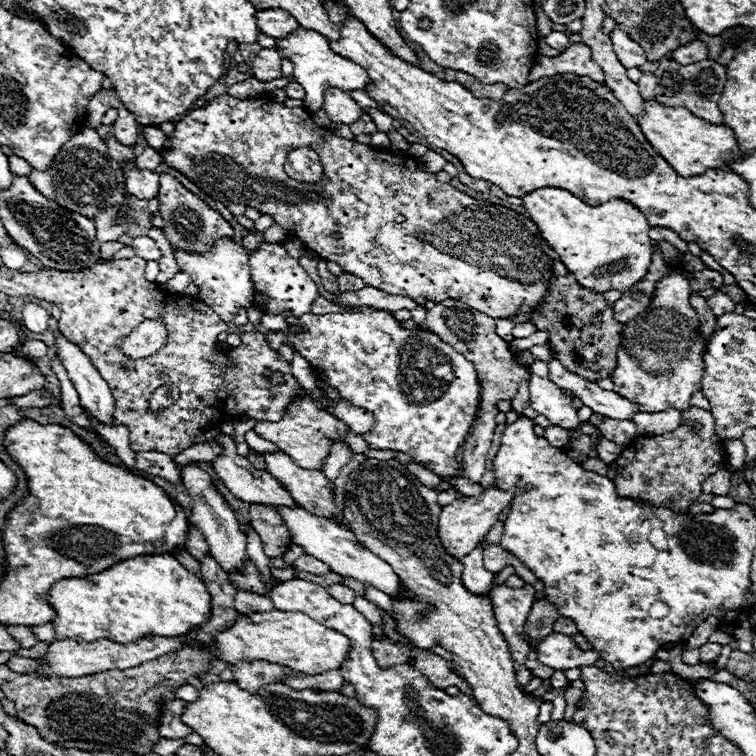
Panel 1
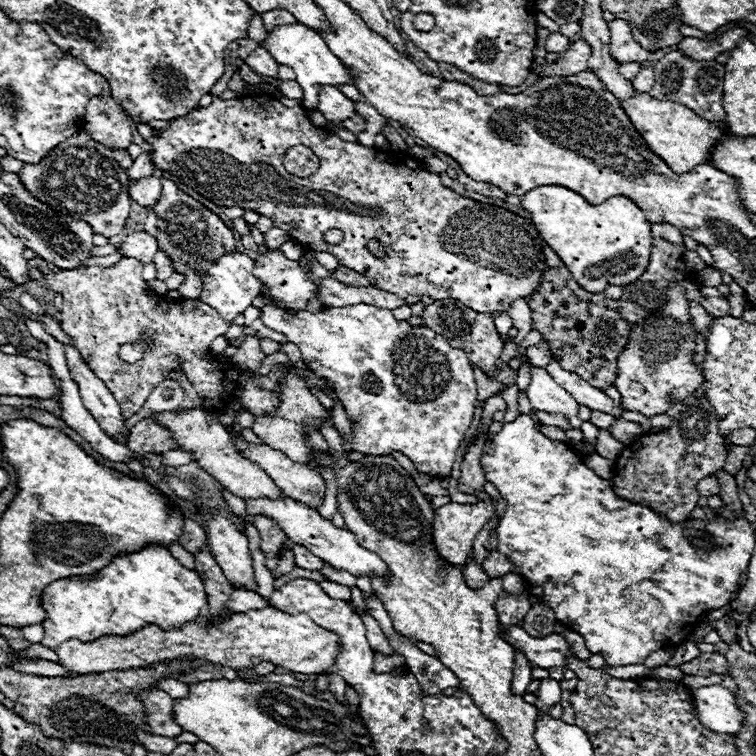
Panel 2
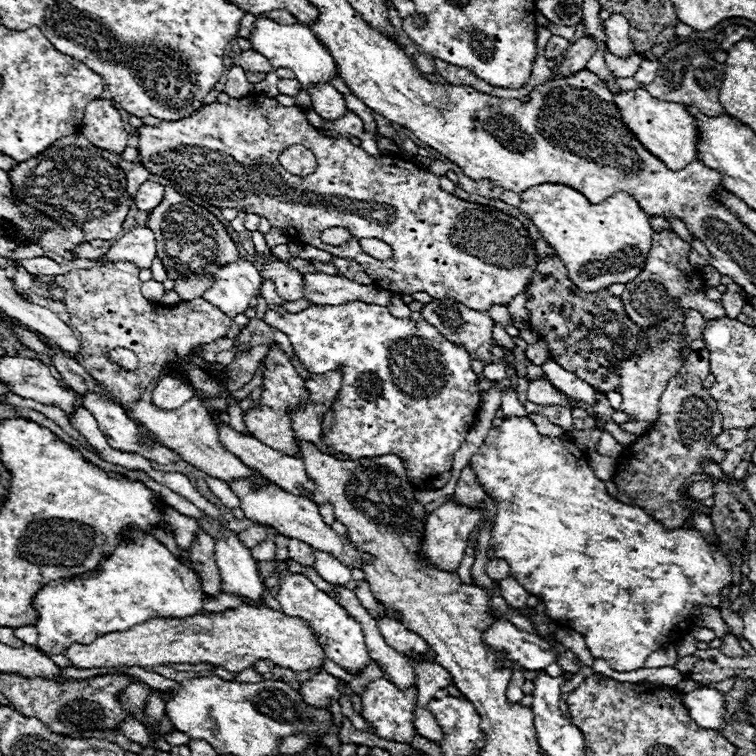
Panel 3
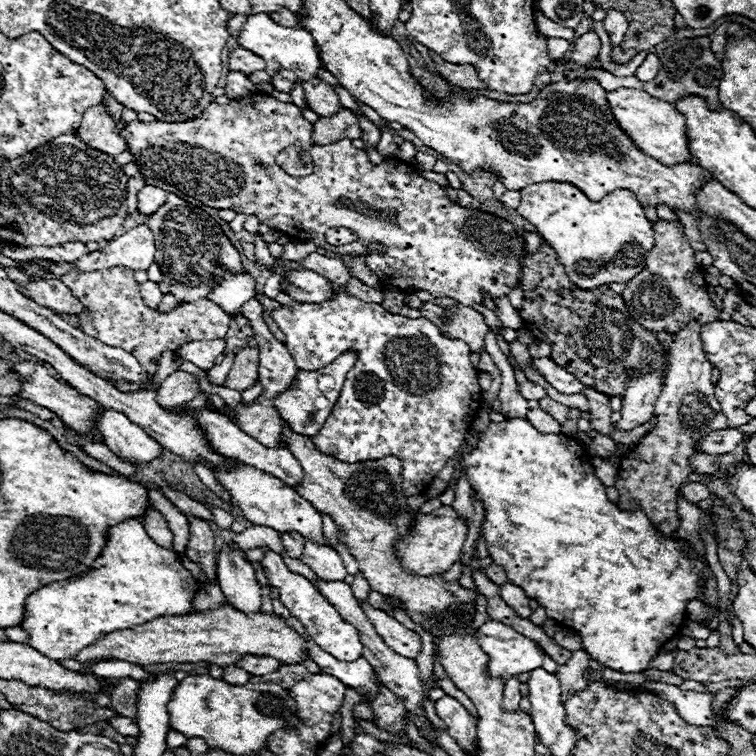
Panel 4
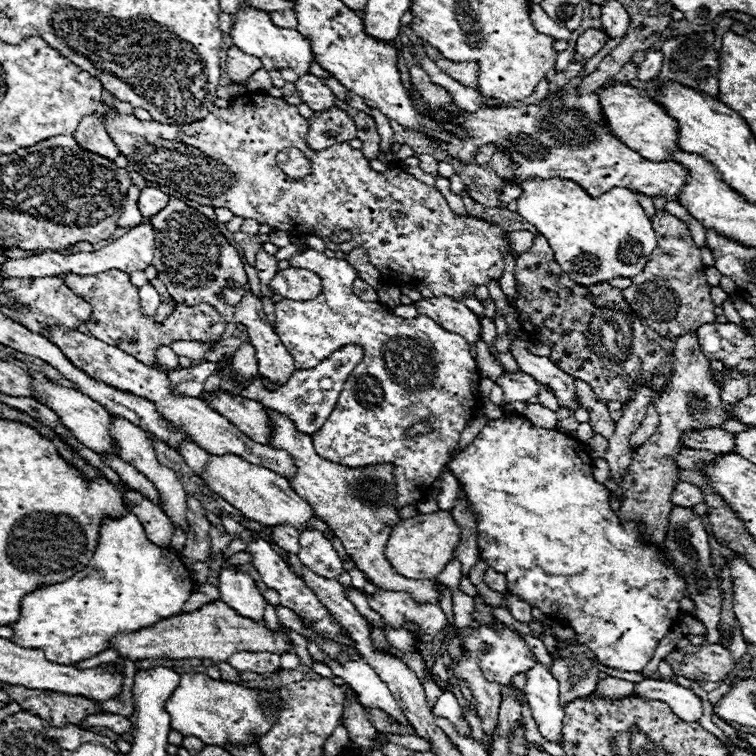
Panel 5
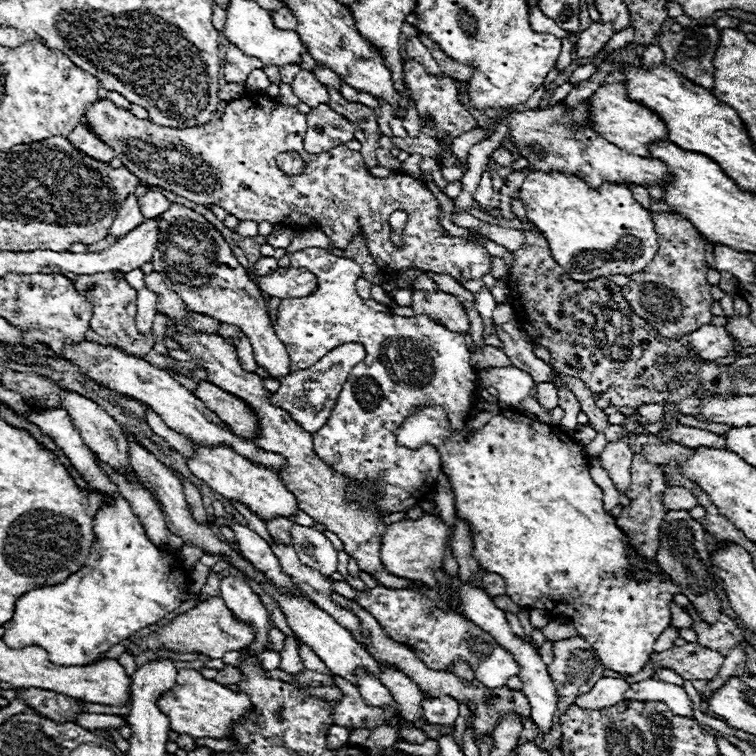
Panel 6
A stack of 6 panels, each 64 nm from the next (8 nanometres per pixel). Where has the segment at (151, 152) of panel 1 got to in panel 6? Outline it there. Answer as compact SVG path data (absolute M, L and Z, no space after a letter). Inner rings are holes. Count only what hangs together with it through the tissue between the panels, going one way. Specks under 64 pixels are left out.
M132 194L128 196L128 200L124 200L122 204L122 210L118 212L118 216L114 218L114 224L110 228L110 236L124 236L128 234L132 228L140 226L146 218L142 216L140 208L138 208L138 198Z

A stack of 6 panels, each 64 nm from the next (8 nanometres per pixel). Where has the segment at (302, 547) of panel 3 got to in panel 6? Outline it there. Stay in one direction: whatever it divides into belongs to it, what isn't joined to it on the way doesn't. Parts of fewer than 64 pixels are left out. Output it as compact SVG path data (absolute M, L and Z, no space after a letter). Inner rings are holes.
M274 518L274 520L268 520L264 522L270 536L276 540L276 542L282 542L282 544L288 544L292 546L292 534L290 534L290 528L292 528L292 522L288 518Z

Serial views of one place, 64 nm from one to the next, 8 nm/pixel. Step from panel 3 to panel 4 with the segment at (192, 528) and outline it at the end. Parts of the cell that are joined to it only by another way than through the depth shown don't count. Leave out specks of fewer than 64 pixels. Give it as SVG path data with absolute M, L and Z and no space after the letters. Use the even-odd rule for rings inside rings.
M148 488L148 496L150 496L152 506L166 518L166 522L168 522L172 534L174 534L174 550L184 552L186 544L190 540L190 522L188 522L188 518L184 514L180 514L158 490Z

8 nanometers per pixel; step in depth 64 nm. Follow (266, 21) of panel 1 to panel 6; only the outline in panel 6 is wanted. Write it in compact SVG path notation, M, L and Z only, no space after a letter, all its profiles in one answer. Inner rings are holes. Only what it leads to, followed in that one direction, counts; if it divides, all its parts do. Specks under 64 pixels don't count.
M280 8L278 12L272 12L272 20L274 20L276 28L282 28L282 30L296 30L296 26L298 26L290 8Z

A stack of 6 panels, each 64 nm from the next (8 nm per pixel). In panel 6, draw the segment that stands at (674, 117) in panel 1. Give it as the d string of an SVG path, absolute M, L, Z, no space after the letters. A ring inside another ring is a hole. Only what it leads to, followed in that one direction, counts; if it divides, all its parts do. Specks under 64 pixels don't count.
M620 82L600 86L592 94L590 106L592 106L592 120L590 120L592 128L596 132L600 132L608 142L612 142L612 144L616 144L616 146L620 146L620 148L624 148L632 154L650 158L650 146L658 140L668 140L666 122L654 110L650 110L648 106L630 100L628 88Z

